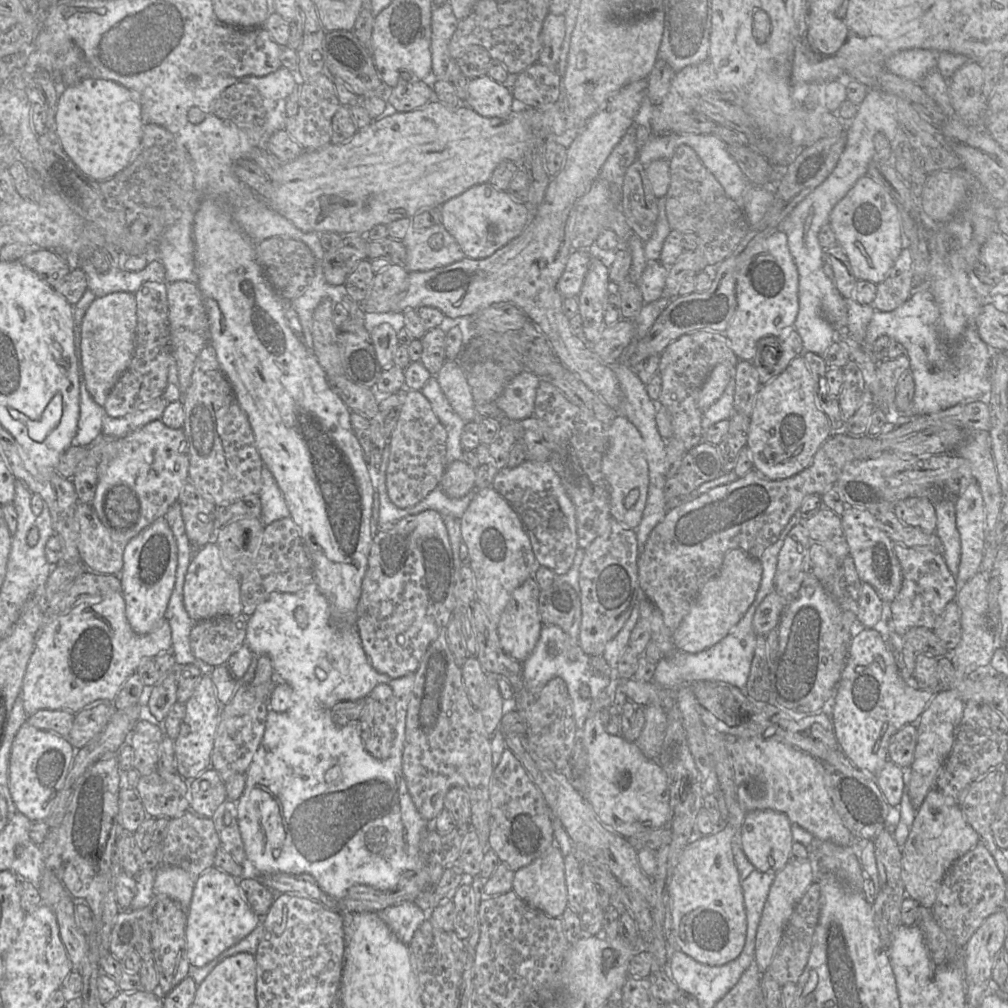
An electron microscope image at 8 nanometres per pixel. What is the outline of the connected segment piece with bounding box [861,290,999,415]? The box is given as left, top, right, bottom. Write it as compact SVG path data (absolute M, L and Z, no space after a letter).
M929 290L914 292L901 306L890 312L875 311L866 330L864 349L871 353L871 347L880 336L889 336L901 343L910 361L910 371L915 383L915 394L909 412L914 415L925 415L946 410L957 404L987 401L991 393L991 367L995 353L979 336L974 324L969 325L960 338L948 340L939 329L939 308Z

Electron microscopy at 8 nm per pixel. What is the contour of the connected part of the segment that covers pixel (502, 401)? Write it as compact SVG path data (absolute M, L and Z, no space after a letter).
M523 370L507 384L494 403L510 420L529 418L534 413L536 391L540 381L536 374Z

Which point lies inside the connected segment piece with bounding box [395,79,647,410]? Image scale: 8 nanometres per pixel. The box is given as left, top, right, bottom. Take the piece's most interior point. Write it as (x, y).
(525, 272)

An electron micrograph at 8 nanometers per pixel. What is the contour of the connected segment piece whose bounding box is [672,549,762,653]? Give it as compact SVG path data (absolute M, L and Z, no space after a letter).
M740 549L729 550L719 573L708 580L699 590L687 615L673 632L677 650L698 653L717 644L736 626L745 615L760 587L762 564Z

